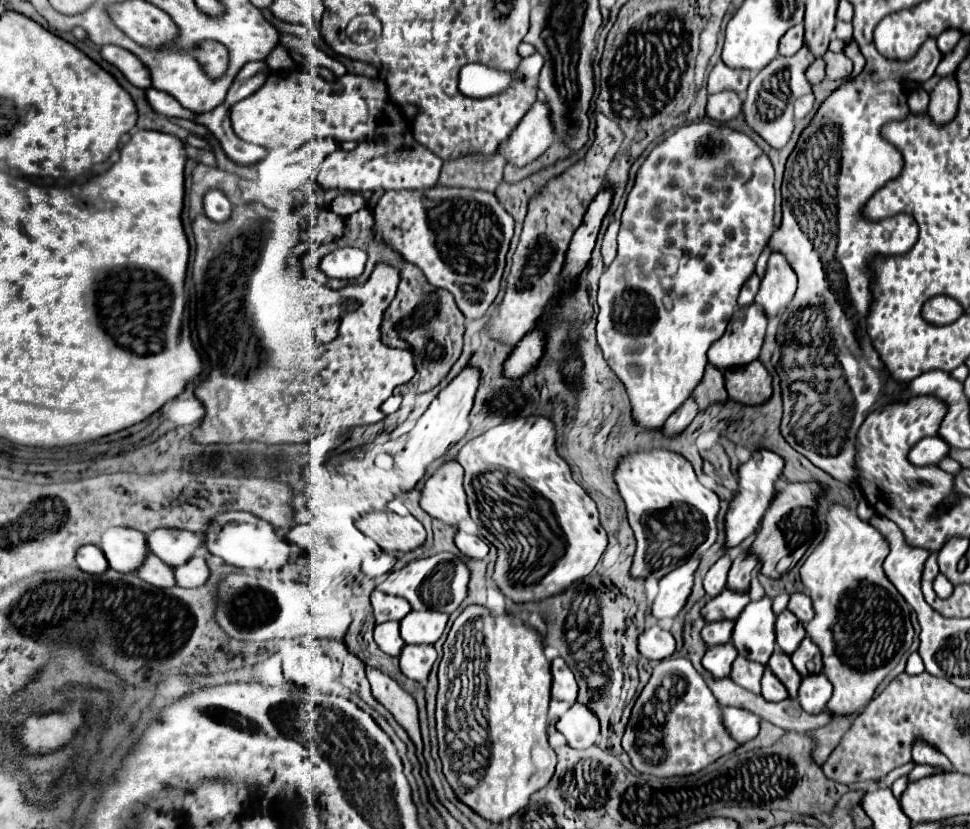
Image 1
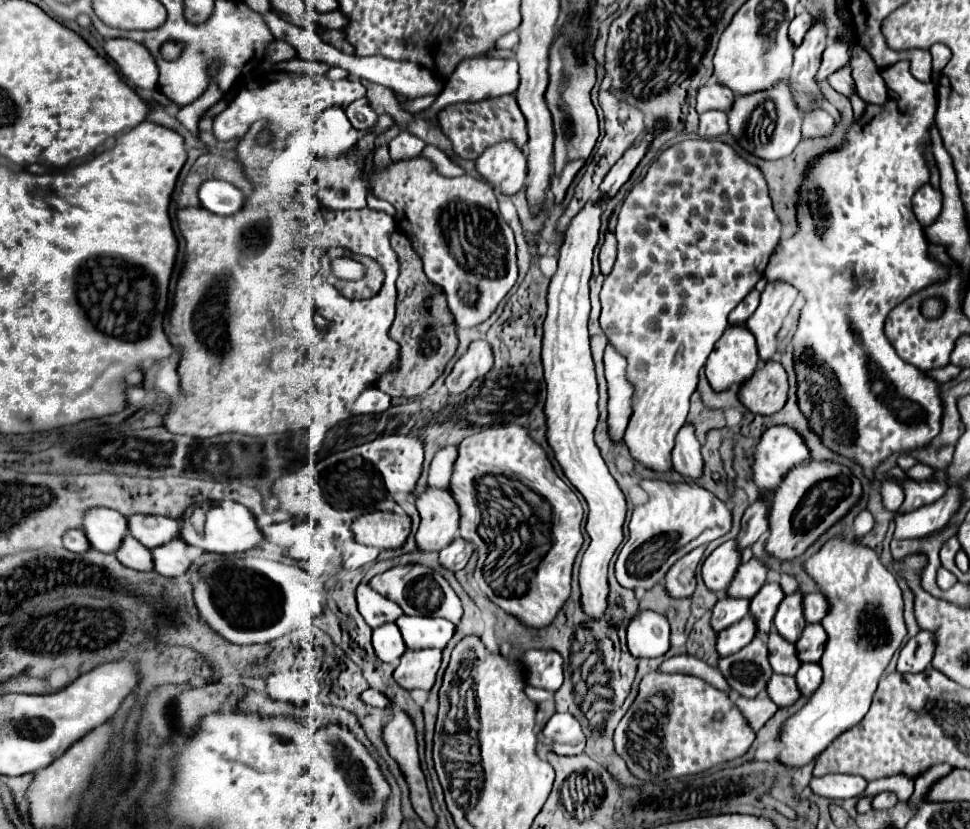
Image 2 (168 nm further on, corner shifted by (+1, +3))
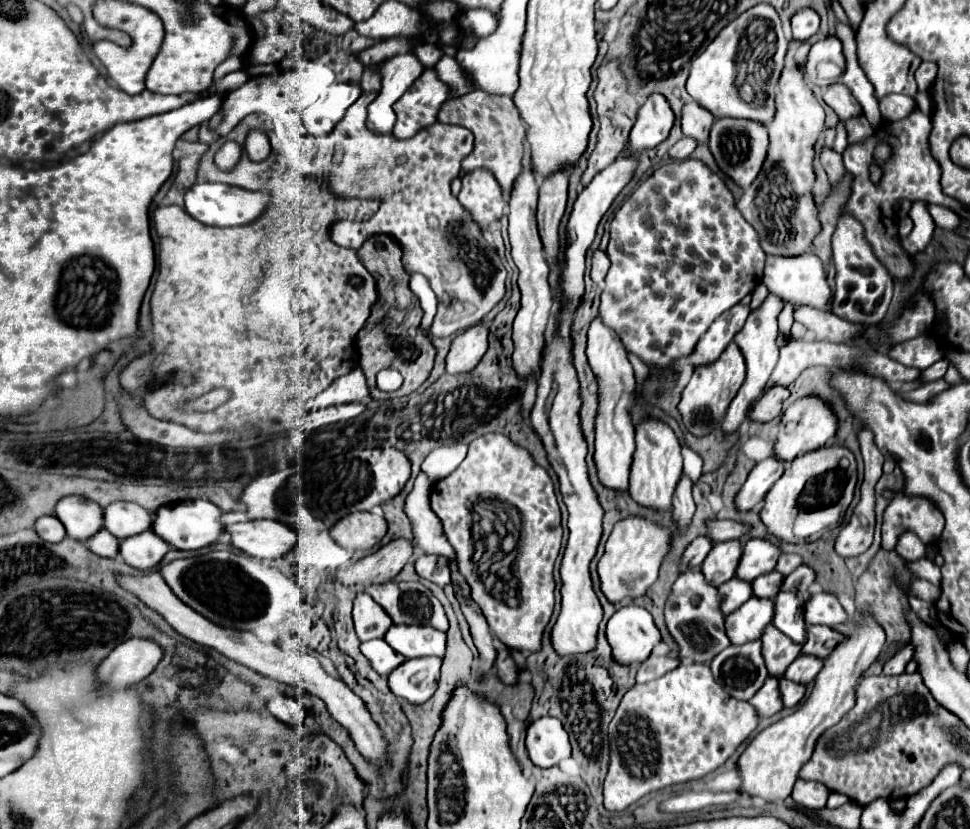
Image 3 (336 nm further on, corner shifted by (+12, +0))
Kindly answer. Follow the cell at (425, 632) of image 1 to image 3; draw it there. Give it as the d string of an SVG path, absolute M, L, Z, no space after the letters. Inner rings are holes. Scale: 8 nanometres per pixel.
M391 626L385 640L395 652L407 658L445 656L445 632L429 626Z

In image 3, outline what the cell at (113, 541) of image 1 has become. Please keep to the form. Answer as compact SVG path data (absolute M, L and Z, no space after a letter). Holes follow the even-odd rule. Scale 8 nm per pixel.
M65 496L57 502L55 516L61 520L71 538L85 542L101 528L103 508L81 496Z

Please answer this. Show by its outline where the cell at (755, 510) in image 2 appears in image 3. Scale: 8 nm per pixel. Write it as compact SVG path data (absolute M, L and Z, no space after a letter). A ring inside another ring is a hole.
M775 456L761 460L751 470L745 486L741 488L741 492L737 496L737 508L739 510L751 510L759 502L763 502L763 498L769 492L769 488L773 486L773 482L777 482L783 476L783 470L785 470L785 462L781 462Z

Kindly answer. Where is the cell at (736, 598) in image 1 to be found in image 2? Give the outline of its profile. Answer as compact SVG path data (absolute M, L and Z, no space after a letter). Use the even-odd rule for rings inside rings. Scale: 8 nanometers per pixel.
M750 559L748 563L742 563L730 583L730 587L726 589L728 597L746 597L752 599L760 587L766 583L766 565L758 559Z

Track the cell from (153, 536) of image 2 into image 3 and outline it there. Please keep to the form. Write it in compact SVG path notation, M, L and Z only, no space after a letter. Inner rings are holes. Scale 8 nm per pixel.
M113 502L103 510L103 526L115 538L127 538L151 530L151 522L149 512L133 502Z

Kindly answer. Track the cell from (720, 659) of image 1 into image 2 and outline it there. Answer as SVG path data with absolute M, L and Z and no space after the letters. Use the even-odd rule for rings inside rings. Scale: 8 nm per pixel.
M744 617L740 623L724 629L718 633L716 639L716 651L720 657L728 657L742 647L746 647L756 635L756 623L752 617Z

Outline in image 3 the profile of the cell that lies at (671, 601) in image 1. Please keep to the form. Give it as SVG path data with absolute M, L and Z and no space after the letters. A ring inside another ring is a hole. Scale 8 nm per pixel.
M699 536L699 538L695 538L689 546L687 546L687 550L685 550L685 554L683 554L683 566L693 566L693 568L699 568L701 566L701 562L705 560L705 556L709 554L709 550L713 548L713 540L709 538L709 536Z

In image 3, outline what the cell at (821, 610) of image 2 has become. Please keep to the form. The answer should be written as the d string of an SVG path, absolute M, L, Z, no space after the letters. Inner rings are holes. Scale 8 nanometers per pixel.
M831 592L815 594L805 606L805 622L807 626L825 624L825 626L841 626L849 622L847 612L839 604L837 596Z

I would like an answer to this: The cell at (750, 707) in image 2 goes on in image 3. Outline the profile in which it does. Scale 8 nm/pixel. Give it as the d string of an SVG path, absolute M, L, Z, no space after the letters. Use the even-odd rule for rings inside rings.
M769 676L765 680L765 684L761 686L761 690L749 700L759 718L765 718L765 716L773 716L777 714L779 710L783 710L783 704L781 704L781 694L779 694L779 678L775 676Z

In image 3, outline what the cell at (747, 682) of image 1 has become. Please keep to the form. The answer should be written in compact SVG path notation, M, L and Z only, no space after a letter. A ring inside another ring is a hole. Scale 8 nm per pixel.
M761 640L729 646L711 662L715 680L737 700L751 700L769 676L761 656Z

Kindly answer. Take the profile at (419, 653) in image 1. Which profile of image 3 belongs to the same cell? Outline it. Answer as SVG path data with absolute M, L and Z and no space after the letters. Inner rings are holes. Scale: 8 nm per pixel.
M433 656L407 660L389 674L389 688L395 696L405 698L411 704L423 704L437 690L439 670L441 660Z

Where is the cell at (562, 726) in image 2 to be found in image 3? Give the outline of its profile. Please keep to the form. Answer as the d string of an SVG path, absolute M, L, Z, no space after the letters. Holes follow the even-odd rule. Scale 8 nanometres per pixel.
M545 716L527 728L527 752L535 766L551 768L559 760L571 756L569 736L557 718Z

